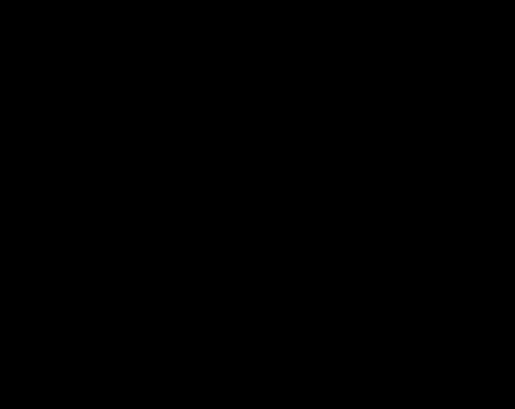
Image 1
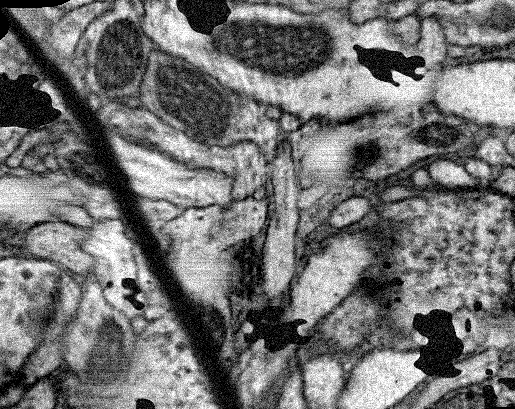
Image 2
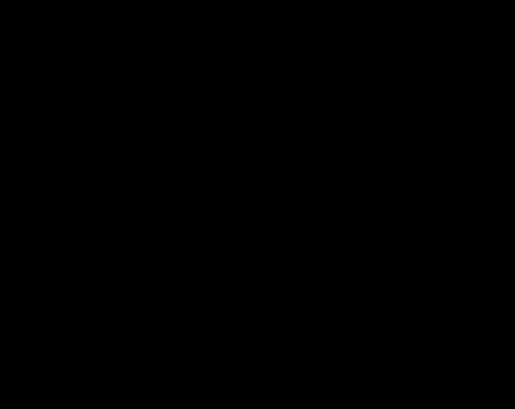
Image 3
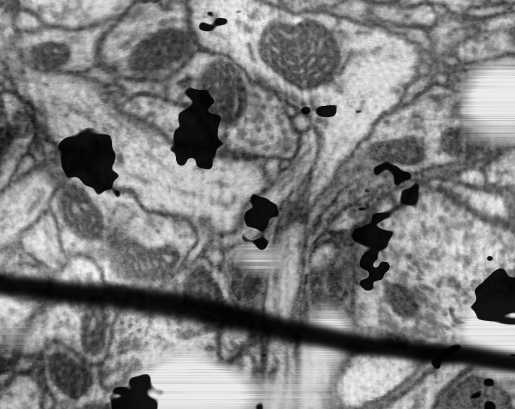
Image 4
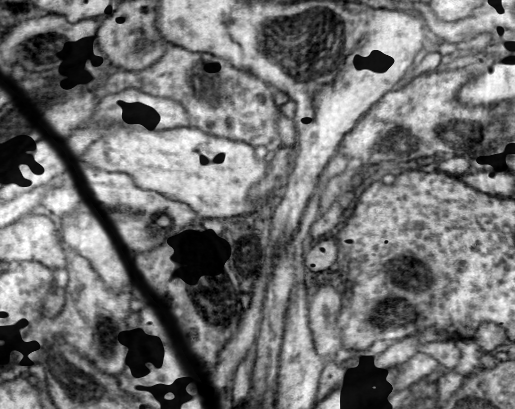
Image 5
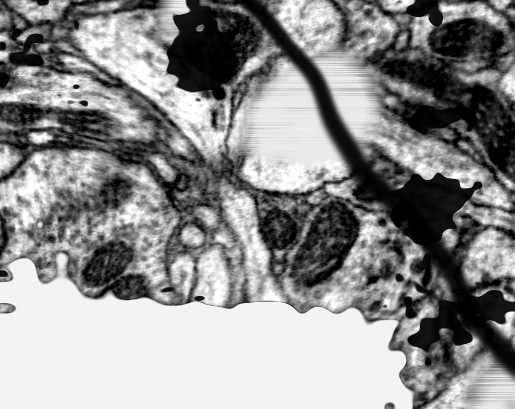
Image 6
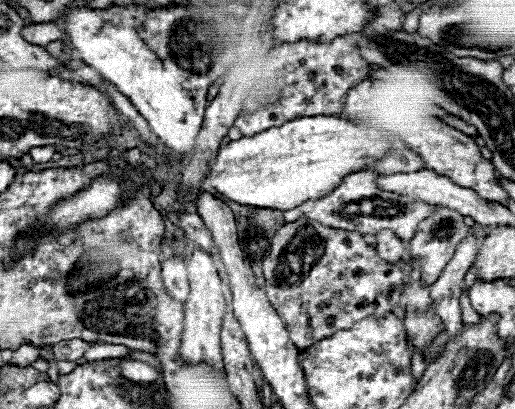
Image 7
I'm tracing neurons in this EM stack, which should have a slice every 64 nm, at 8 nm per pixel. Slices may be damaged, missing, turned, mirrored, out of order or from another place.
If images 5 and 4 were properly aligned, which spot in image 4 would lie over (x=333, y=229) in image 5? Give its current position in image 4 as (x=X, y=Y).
(x=339, y=233)

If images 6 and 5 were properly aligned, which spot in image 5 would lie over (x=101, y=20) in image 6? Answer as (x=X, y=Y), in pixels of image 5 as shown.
(x=409, y=16)

